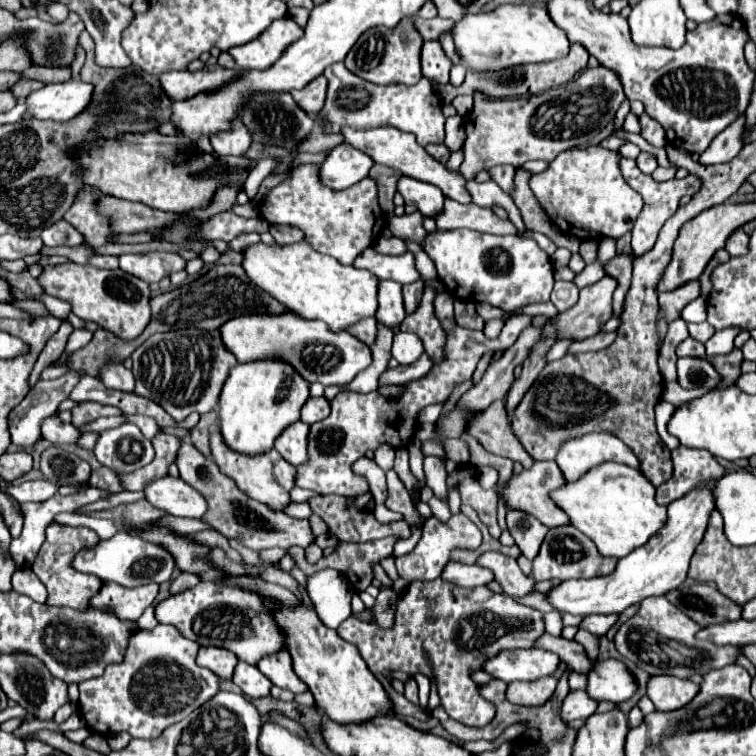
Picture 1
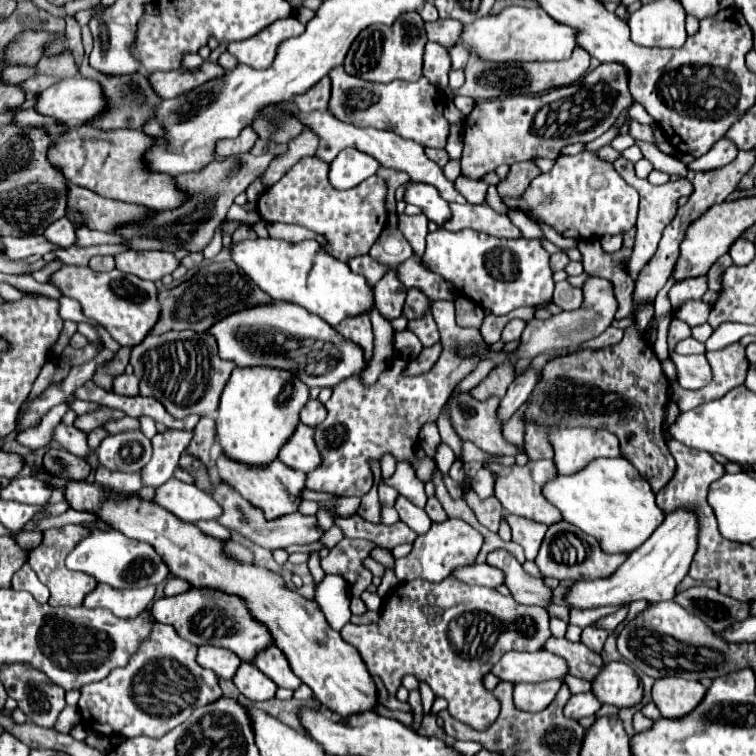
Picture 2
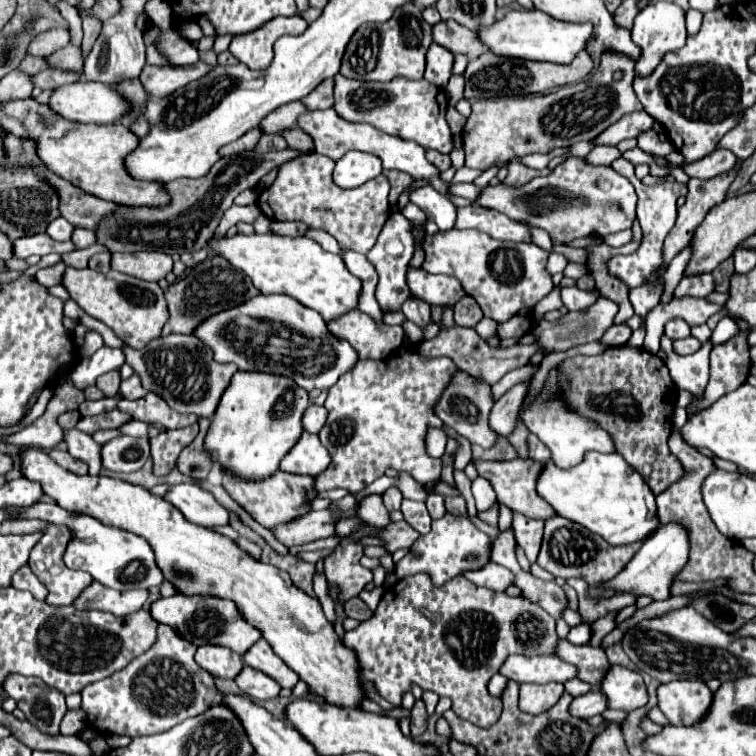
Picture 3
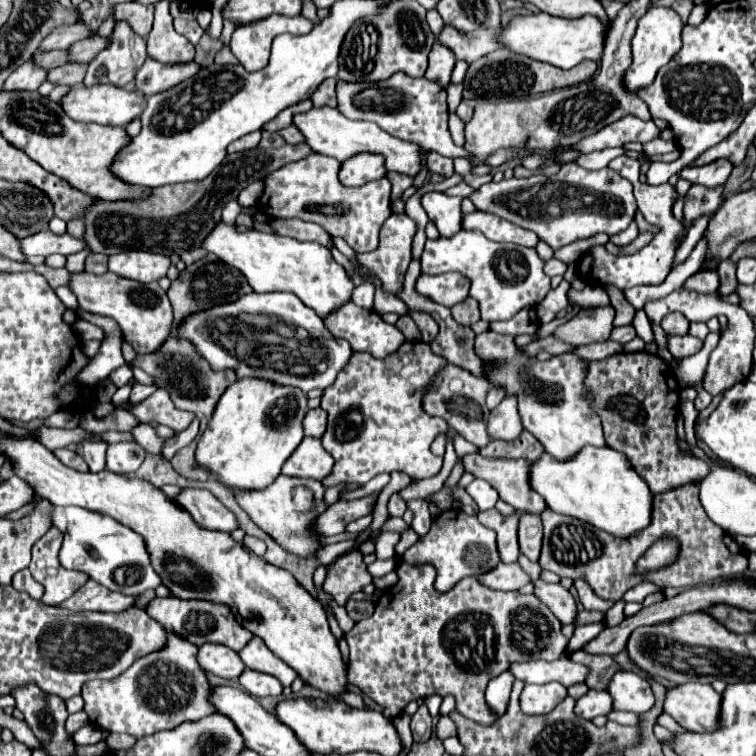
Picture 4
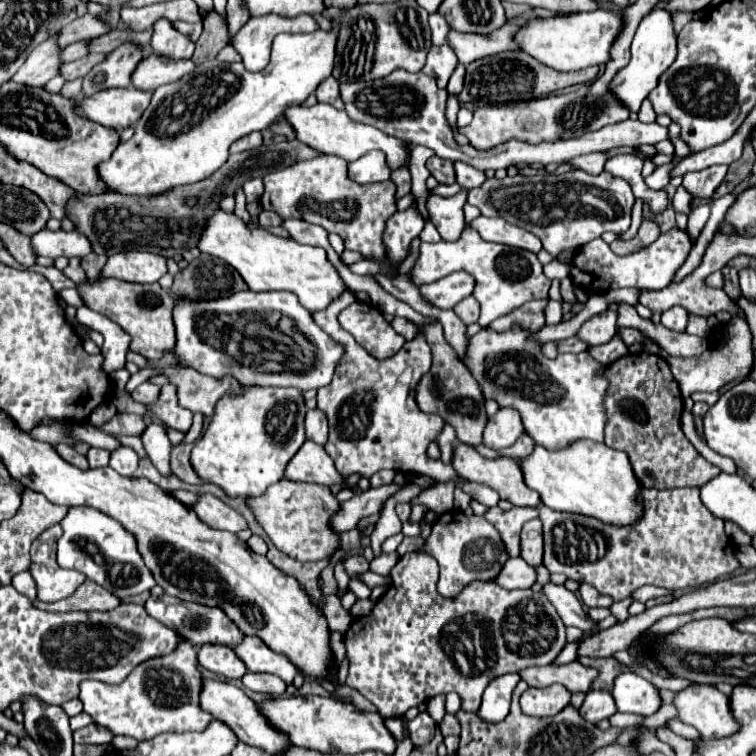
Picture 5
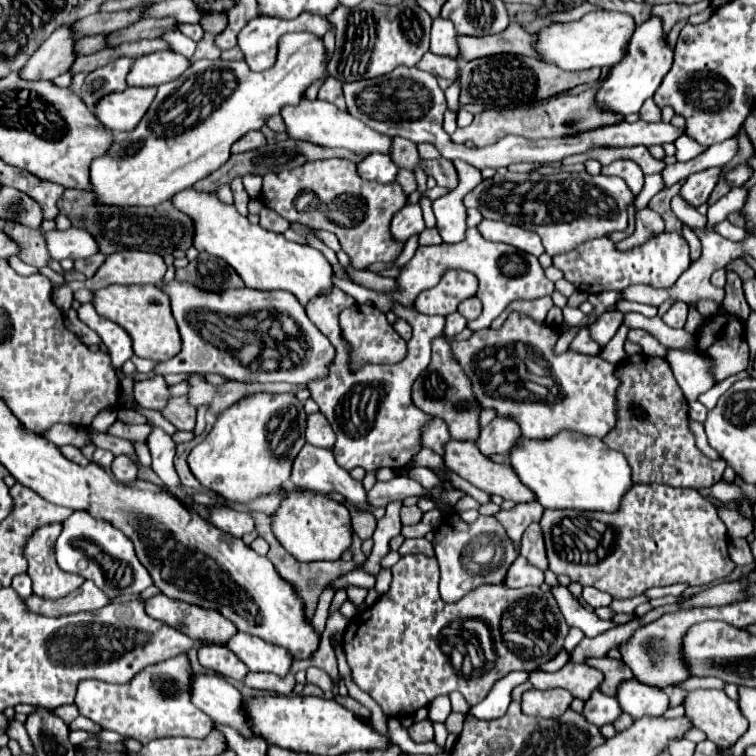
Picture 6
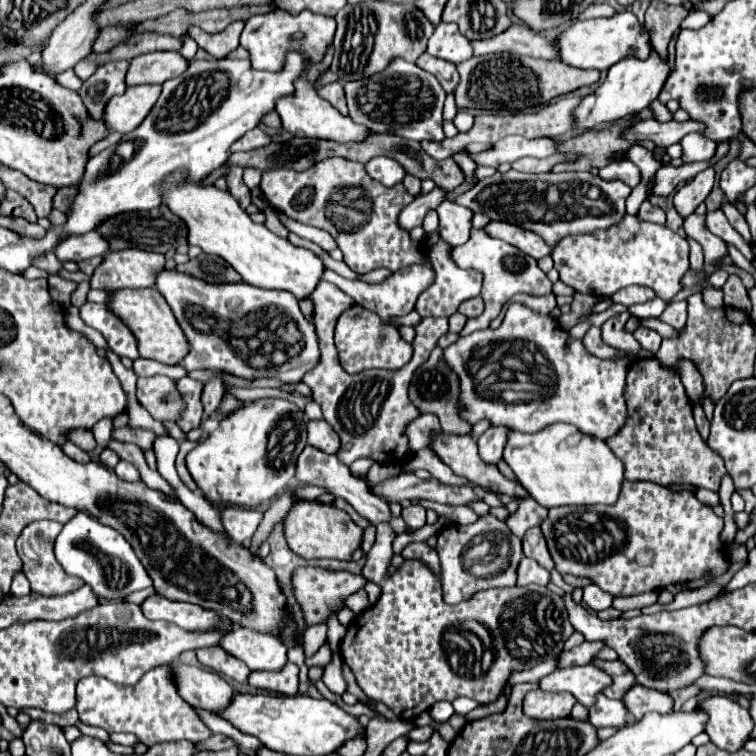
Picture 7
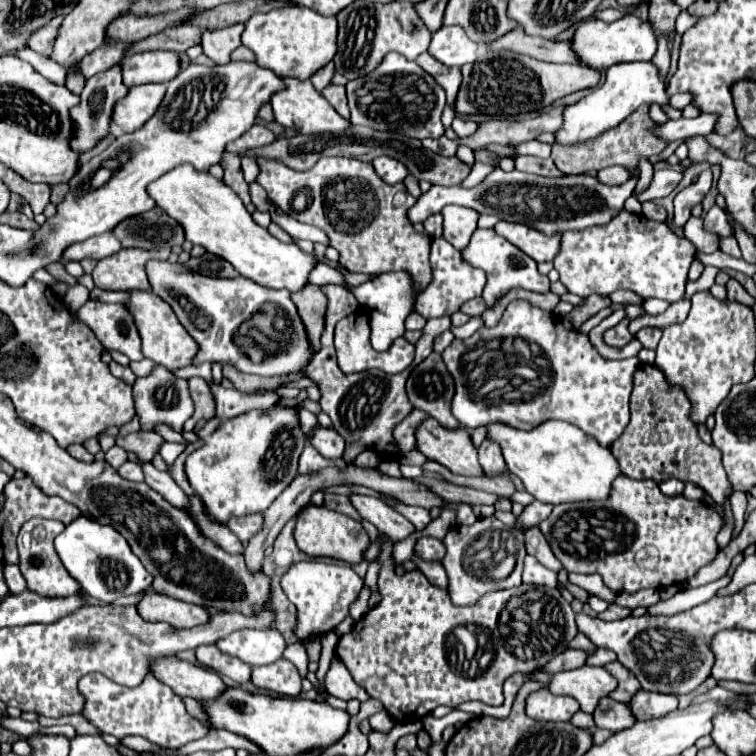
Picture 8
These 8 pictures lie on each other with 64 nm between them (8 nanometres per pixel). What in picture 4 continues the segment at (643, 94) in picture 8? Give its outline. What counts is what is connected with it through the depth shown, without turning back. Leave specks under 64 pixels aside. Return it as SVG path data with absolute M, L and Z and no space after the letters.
M652 6L638 22L636 34L632 38L632 64L624 74L624 86L628 92L638 94L642 88L650 86L652 80L656 78L656 72L666 66L672 56L680 50L680 34L682 34L684 24L680 22L680 16L672 8L664 6Z

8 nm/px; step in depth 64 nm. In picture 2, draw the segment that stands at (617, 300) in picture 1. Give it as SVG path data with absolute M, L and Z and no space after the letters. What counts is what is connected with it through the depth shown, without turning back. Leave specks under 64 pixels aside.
M580 240L578 248L582 252L582 264L584 272L590 276L598 276L608 280L614 286L614 296L618 300L618 312L616 318L628 318L630 306L632 306L632 292L634 282L624 274L624 268L620 266L620 260L628 258L632 254L632 248L620 248L612 254L604 252L598 240Z

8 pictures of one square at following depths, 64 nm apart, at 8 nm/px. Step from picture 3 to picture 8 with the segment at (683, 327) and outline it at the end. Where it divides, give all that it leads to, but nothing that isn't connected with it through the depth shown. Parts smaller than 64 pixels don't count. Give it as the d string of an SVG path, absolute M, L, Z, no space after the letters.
M684 298L684 300L680 300L680 302L670 304L668 310L662 312L662 314L658 314L658 316L646 314L646 316L642 316L642 318L632 320L632 322L630 322L630 332L636 334L636 332L638 332L640 328L644 328L644 326L664 328L664 326L670 326L670 324L680 324L680 322L684 322L684 318L688 316L688 312L690 312L690 300Z

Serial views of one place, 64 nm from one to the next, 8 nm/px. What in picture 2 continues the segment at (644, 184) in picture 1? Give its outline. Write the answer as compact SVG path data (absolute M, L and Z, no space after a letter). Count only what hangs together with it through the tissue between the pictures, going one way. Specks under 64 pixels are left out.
M618 158L614 162L614 168L618 170L618 174L638 190L640 194L640 212L638 212L638 222L636 222L636 228L638 228L638 234L636 234L636 244L634 244L634 252L632 256L626 260L626 272L630 278L638 278L638 274L642 272L642 268L650 262L650 258L656 254L656 248L658 248L658 242L662 238L662 232L664 228L672 222L672 218L676 216L676 208L678 208L678 198L680 196L688 196L692 194L692 184L688 180L668 180L666 184L662 186L652 186L648 180L640 180L636 174L634 174L634 164L626 158Z

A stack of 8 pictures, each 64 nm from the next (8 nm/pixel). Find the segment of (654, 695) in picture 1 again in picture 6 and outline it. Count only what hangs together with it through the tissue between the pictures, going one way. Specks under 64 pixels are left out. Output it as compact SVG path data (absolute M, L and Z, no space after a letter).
M694 690L686 696L686 716L720 748L732 748L748 730L740 706L722 690Z

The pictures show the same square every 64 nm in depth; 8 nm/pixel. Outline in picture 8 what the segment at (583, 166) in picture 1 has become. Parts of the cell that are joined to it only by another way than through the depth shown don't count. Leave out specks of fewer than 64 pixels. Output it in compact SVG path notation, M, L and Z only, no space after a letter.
M502 168L492 170L478 186L474 188L462 188L462 186L452 186L452 188L444 188L444 186L432 186L426 194L422 194L418 198L418 202L408 210L408 218L412 224L416 222L424 222L430 214L440 212L446 206L446 192L450 194L450 204L456 206L464 206L464 208L472 208L480 214L498 214L500 218L508 220L508 222L520 222L526 226L536 226L536 230L544 230L544 234L554 234L556 230L566 232L566 230L584 230L588 226L596 226L596 224L604 224L610 222L622 208L626 198L634 192L638 182L638 172L636 178L630 178L626 184L620 186L606 186L602 182L598 182L596 176L586 176L586 174L578 174L578 176L562 176L562 178L544 178L544 176L536 176L536 174L524 174L524 172L504 172Z

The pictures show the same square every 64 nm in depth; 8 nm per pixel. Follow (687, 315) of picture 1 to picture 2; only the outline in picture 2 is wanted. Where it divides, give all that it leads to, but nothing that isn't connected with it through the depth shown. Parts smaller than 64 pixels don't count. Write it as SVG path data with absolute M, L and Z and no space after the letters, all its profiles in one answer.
M688 300L682 306L674 308L670 316L684 320L688 326L698 326L698 324L706 322L706 316L710 314L710 310L712 310L712 306L704 304L702 300Z

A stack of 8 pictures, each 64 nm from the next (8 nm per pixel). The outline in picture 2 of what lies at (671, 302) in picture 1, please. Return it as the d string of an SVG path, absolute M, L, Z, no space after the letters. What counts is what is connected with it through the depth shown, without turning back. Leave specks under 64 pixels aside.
M698 276L698 278L690 278L690 280L686 278L684 282L678 282L678 284L670 290L672 308L678 308L680 302L694 300L694 298L702 298L706 290L708 290L708 278L706 278L706 276Z

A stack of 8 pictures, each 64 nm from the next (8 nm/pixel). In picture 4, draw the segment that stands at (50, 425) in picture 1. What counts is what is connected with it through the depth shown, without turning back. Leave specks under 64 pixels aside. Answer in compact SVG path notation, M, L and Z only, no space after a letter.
M82 442L78 444L78 454L88 462L90 470L104 470L106 468L106 460L104 460L104 452L106 452L108 444L104 442Z

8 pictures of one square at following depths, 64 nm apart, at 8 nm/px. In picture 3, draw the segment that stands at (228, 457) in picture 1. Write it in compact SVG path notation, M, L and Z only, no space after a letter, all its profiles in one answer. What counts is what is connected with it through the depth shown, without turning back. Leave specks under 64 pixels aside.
M278 470L268 482L236 482L234 478L228 478L228 474L224 474L224 488L234 502L238 502L260 526L268 530L272 530L278 524L292 522L302 514L310 512L310 502L316 498L312 476L284 474L282 470Z

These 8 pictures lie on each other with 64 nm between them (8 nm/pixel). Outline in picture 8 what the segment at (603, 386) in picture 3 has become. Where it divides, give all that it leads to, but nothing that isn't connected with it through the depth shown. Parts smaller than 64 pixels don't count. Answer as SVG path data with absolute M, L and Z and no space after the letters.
M642 364L634 374L630 424L612 444L610 452L618 460L620 472L634 480L650 478L660 484L668 478L678 478L682 482L694 482L714 498L720 506L720 516L724 518L724 504L734 488L724 472L720 450L700 440L696 426L688 418L688 410L690 402L684 398L684 392L680 388L668 388L664 374L656 366Z

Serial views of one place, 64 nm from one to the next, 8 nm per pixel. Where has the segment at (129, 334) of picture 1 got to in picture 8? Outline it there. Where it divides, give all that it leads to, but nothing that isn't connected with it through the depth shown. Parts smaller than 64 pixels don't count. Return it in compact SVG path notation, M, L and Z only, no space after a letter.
M132 290L126 306L128 310L132 310L132 316L136 318L136 328L140 330L140 338L142 338L142 354L146 358L166 366L168 370L176 370L176 368L184 368L192 364L194 356L198 354L198 344L184 330L184 326L180 326L174 310L162 298L156 298L152 292Z

